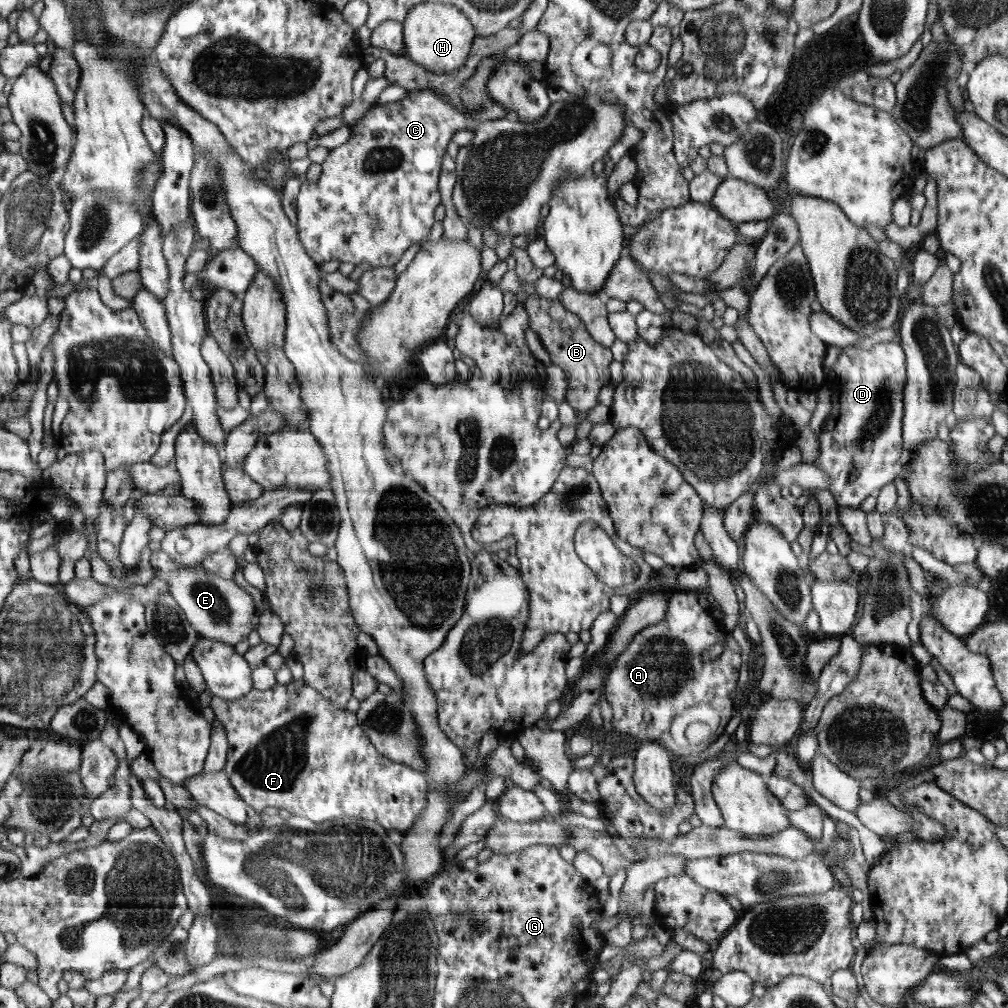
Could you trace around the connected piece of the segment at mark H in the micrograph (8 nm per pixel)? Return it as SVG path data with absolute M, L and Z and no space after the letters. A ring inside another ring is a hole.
M438 2L417 4L401 25L408 58L430 73L452 74L464 67L470 58L476 38L475 27L472 27L471 19L455 6Z

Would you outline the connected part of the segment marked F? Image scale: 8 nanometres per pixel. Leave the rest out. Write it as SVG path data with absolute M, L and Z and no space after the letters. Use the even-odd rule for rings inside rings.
M293 679L285 685L276 683L265 691L253 688L236 700L214 695L210 706L227 736L228 754L223 769L232 787L254 810L262 813L266 806L285 808L316 824L342 818L368 820L404 835L427 806L429 784L425 774L404 763L388 761L368 738L355 712L337 707L303 679Z

